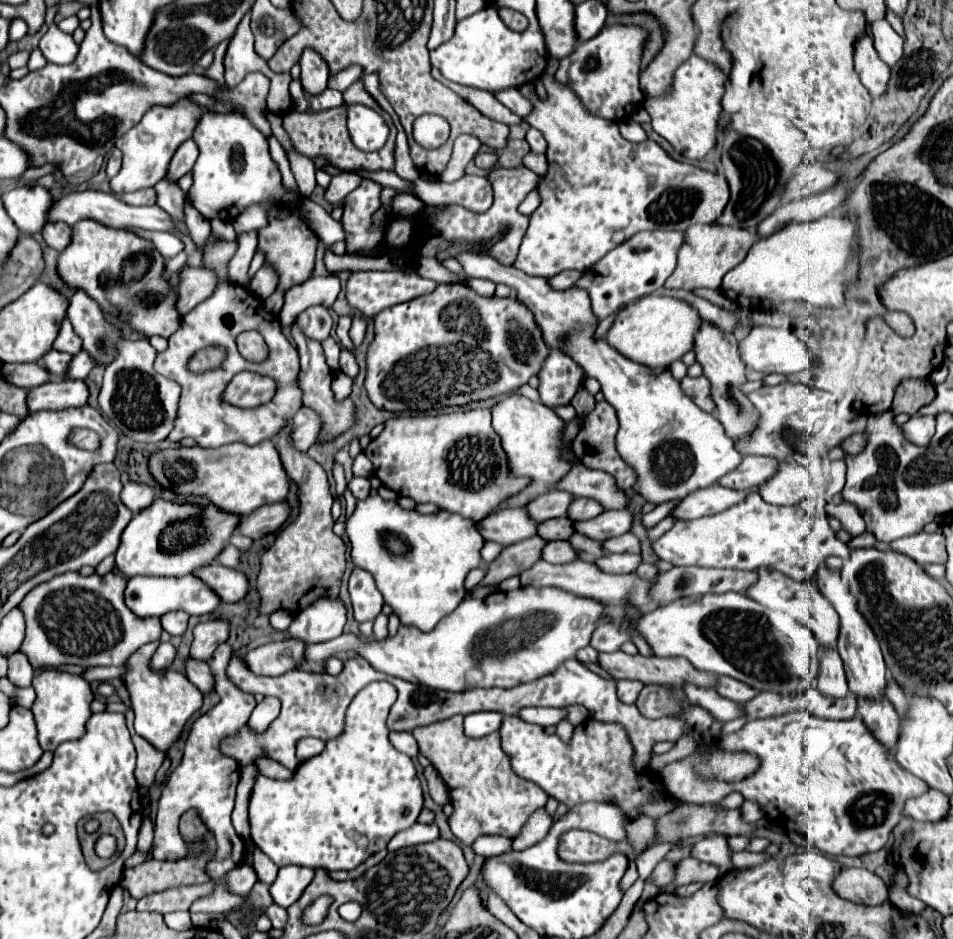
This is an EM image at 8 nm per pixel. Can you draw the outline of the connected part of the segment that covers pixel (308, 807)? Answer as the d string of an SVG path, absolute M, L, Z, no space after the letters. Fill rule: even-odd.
M372 682L352 700L346 714L346 730L340 738L326 742L324 752L320 756L312 756L312 760L304 760L296 770L292 780L272 780L266 776L258 776L252 788L248 820L250 820L250 836L254 844L276 864L276 866L306 866L312 870L352 870L360 866L366 858L384 850L390 838L410 828L422 806L422 788L416 778L416 768L412 760L394 750L388 740L386 716L396 700L396 688L388 682Z

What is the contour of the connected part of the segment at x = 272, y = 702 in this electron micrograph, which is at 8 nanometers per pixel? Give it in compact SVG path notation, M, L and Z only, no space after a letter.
M268 696L254 708L248 726L256 732L264 732L278 714L280 714L280 700L276 696Z

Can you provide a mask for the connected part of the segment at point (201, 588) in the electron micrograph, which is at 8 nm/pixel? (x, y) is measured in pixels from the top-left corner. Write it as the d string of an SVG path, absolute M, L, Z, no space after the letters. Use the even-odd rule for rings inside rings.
M134 576L128 580L124 590L124 602L126 606L140 618L148 616L164 616L174 610L184 610L192 616L210 614L218 604L220 598L198 578L194 576L182 576L182 578L150 578L150 576Z

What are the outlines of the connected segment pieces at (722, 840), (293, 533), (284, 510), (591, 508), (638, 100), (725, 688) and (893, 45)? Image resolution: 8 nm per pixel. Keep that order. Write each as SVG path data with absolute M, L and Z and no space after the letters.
M708 836L698 840L692 850L690 856L708 864L716 864L720 868L720 874L726 874L728 870L732 870L732 862L730 862L730 848L726 844L726 836Z
M292 422L276 436L274 442L288 478L298 486L300 512L278 532L274 544L260 558L260 574L256 580L256 588L260 594L260 614L272 614L276 610L298 614L320 598L338 598L340 580L346 564L346 544L332 532L334 520L330 508L334 498L326 472L318 462L312 462L308 454L296 452L292 448L290 426Z
M286 502L260 506L256 508L256 512L250 512L248 516L240 518L236 532L252 540L258 540L270 532L276 532L288 520L288 514L290 514L290 508Z
M574 498L572 504L568 506L568 518L572 522L578 522L578 520L590 520L594 516L598 516L604 508L596 502L596 500L588 500L588 498Z
M610 26L600 30L594 38L580 42L572 56L560 60L560 68L554 78L570 86L582 100L584 108L592 114L600 114L604 120L622 120L630 116L644 102L640 90L640 54L642 54L644 30L636 26Z
M718 676L716 692L720 692L720 696L728 696L728 700L736 700L736 702L748 702L758 694L754 688L742 684L740 680L734 680L730 676Z
M886 18L872 22L870 30L872 30L872 38L874 38L874 48L878 50L880 58L888 66L894 66L902 58L902 46L904 46L902 36L890 26L890 22Z

